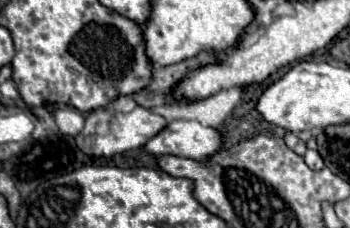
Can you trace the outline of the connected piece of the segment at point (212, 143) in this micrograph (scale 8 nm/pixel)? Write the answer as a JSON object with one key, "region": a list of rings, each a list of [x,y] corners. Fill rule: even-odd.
{"region":[[[170,121],[166,129],[144,145],[144,151],[150,155],[178,155],[206,161],[220,151],[222,141],[222,133],[214,127],[204,127],[198,121]]]}

